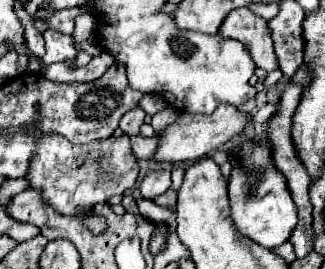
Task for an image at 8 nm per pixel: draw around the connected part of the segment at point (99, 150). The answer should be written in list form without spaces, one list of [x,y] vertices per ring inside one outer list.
[[[44,135],[38,143],[36,155],[30,163],[28,175],[30,187],[42,189],[42,197],[62,215],[70,217],[87,217],[82,219],[84,227],[94,235],[106,231],[103,218],[93,214],[96,203],[106,201],[112,195],[122,195],[130,187],[134,187],[138,177],[138,163],[130,151],[128,137],[110,137],[92,145],[72,145],[68,139],[60,135]]]

